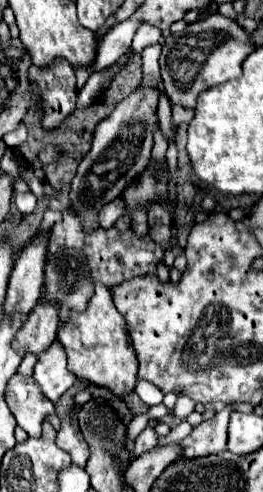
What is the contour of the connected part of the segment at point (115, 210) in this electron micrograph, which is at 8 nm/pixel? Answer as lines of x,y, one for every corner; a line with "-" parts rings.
117,198
99,210
99,226
111,228
123,214
125,214
125,202
121,198

